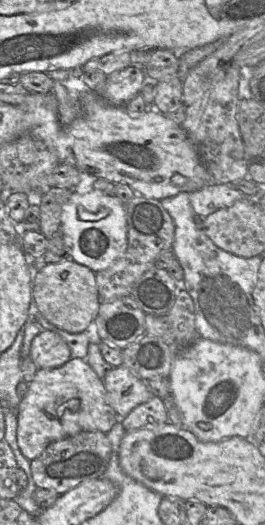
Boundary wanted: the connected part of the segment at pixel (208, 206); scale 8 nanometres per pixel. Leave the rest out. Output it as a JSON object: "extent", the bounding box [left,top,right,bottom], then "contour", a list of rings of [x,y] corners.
{"extent":[189,184,243,217],"contour":[[[207,184],[189,193],[189,199],[196,215],[206,217],[218,209],[228,207],[243,198],[241,191],[227,184]]]}

